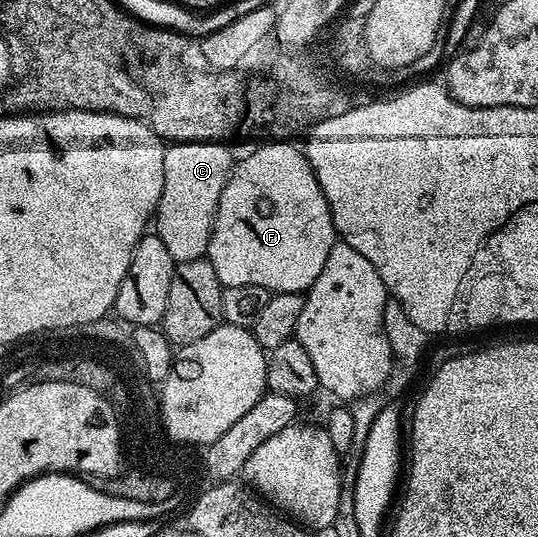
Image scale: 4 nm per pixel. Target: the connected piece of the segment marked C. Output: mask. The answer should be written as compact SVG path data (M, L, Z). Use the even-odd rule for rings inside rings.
M222 140L215 141L199 141L199 142L177 142L175 144L168 144L165 148L165 184L161 186L161 199L155 208L155 215L153 218L153 232L161 239L161 243L165 243L165 247L169 250L169 255L176 263L181 261L188 261L189 259L197 259L204 256L209 247L209 239L211 238L211 228L215 225L215 212L219 206L221 199L221 191L225 191L225 183L229 179L231 170L235 168L237 160L236 154L231 154L231 149Z

